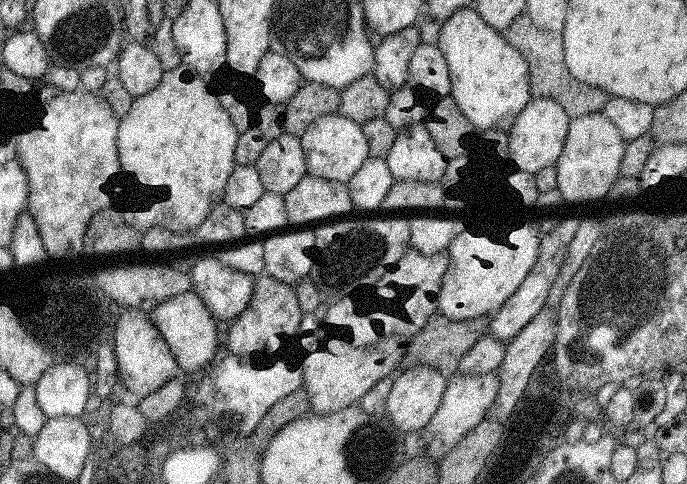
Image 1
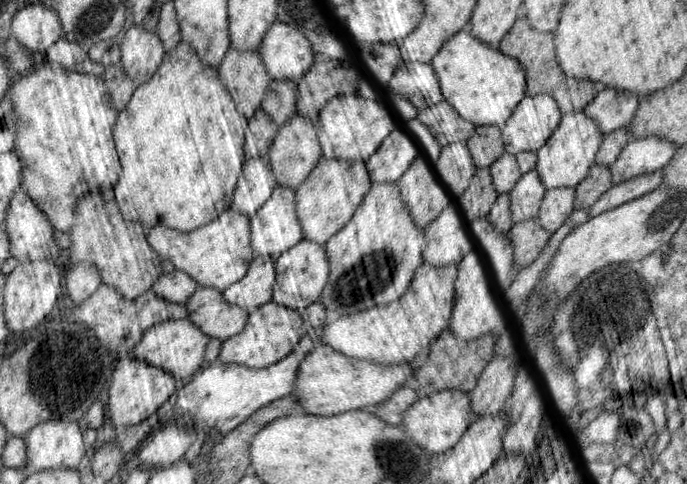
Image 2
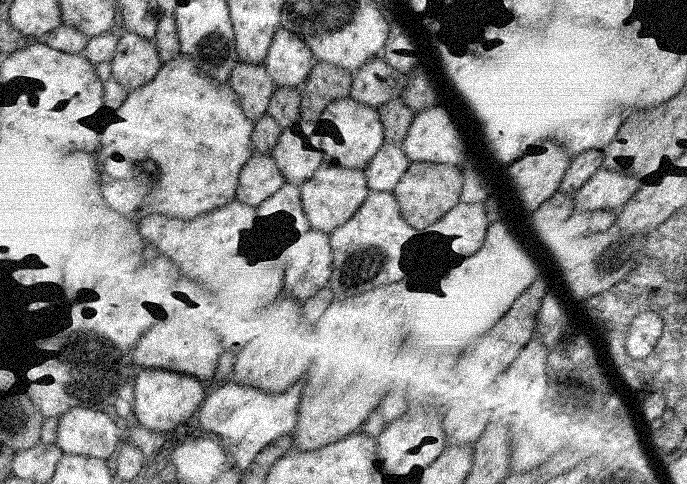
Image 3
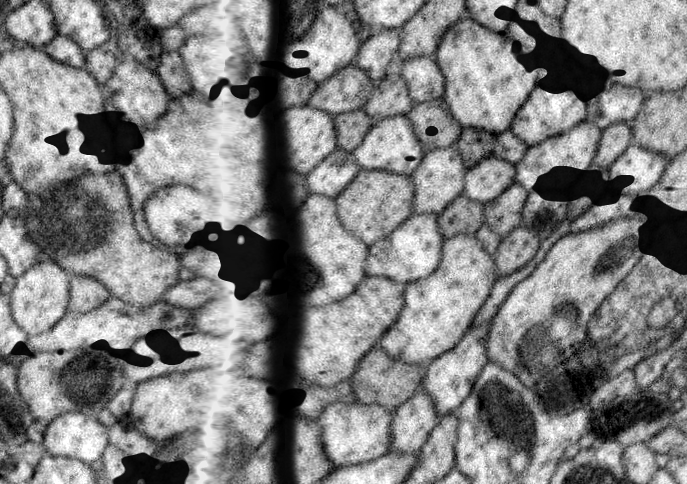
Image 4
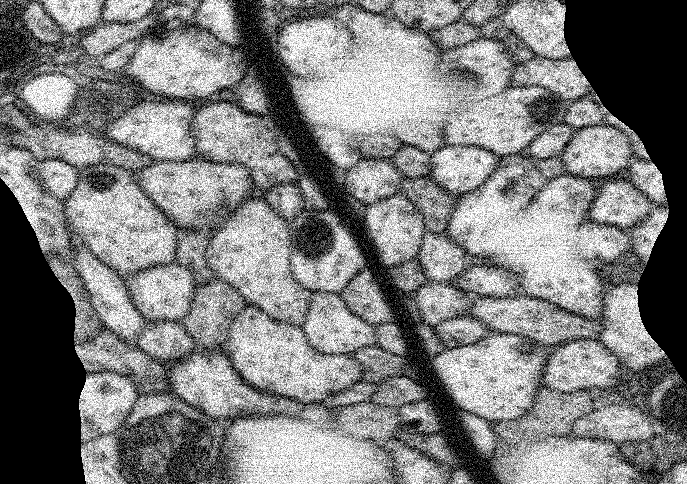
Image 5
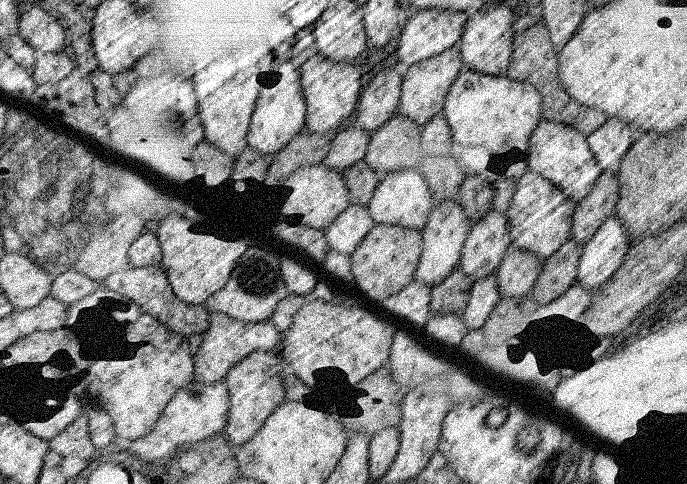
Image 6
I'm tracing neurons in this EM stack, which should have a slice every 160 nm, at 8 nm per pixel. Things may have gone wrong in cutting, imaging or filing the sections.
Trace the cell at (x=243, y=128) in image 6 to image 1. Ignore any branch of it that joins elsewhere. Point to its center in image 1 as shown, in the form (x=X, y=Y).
(x=245, y=3)

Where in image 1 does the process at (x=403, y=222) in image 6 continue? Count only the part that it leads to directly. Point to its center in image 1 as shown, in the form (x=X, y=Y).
(x=415, y=155)

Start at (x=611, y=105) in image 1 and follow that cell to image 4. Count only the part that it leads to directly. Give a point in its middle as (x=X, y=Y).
(x=618, y=105)

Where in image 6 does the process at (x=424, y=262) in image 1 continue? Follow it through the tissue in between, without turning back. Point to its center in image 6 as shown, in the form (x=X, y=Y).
(x=332, y=347)

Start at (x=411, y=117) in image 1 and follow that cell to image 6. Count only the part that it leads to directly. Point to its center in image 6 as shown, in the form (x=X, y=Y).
(x=393, y=145)

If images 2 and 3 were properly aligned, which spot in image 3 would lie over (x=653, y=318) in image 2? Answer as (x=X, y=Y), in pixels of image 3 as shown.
(x=621, y=341)

